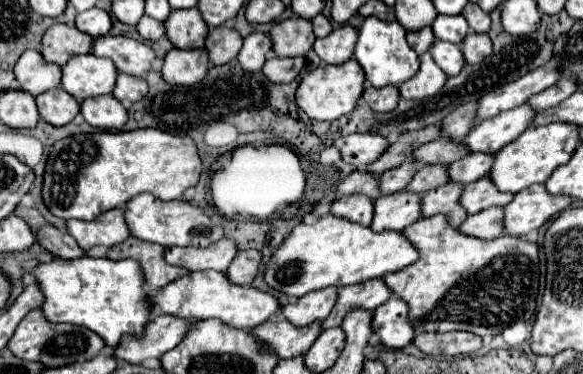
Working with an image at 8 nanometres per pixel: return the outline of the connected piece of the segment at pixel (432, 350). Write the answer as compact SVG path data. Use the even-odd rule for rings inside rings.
M453 331L453 333L417 333L413 345L427 355L469 355L481 349L479 335Z

